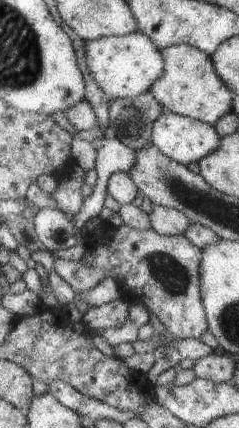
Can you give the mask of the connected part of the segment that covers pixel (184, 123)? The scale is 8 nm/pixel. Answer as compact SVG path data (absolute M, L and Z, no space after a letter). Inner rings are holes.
M174 113L161 114L152 123L151 144L177 163L195 163L219 147L212 125Z

